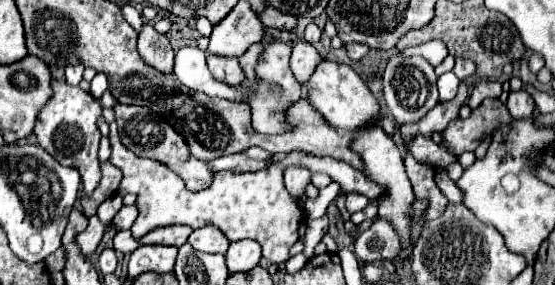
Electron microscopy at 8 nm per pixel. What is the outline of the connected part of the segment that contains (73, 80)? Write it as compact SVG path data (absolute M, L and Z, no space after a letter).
M66 66L66 82L70 86L78 86L82 80L82 72L84 72L84 66Z

